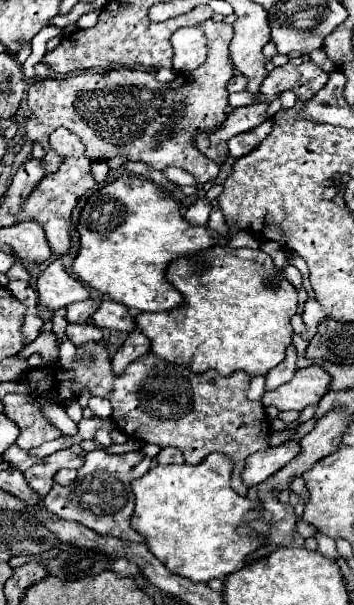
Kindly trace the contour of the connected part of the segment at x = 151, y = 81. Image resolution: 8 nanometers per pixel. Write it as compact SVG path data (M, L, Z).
M213 19L201 21L197 27L203 29L207 37L205 63L195 71L179 73L169 83L159 83L153 71L143 69L117 69L107 73L83 71L61 81L35 81L27 89L31 117L25 123L25 139L43 145L43 165L47 175L55 173L61 165L61 159L53 159L49 135L57 127L65 127L83 141L87 157L93 161L107 161L121 155L129 161L143 161L159 171L179 167L191 173L197 183L213 181L219 175L219 165L193 147L193 137L199 131L213 131L227 117L229 93L225 89L223 95L219 87L225 87L235 75L227 49L233 39L233 27Z

